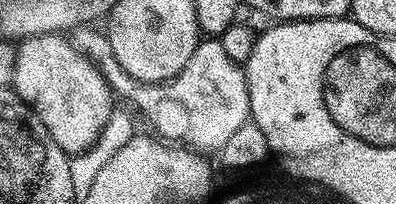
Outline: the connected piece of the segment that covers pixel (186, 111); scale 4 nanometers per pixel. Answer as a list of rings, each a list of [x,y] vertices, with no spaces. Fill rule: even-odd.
[[[92,24],[76,27],[70,34],[72,45],[78,47],[98,67],[117,99],[129,98],[144,113],[145,120],[157,130],[153,131],[161,139],[194,150],[197,154],[212,156],[224,147],[226,140],[230,140],[230,135],[233,132],[242,128],[244,122],[249,121],[248,85],[246,84],[243,65],[230,60],[230,56],[226,56],[222,44],[218,40],[202,40],[199,42],[194,48],[194,56],[190,56],[190,60],[186,60],[186,68],[182,68],[182,72],[178,76],[174,76],[165,82],[139,82],[124,71],[122,64],[118,64],[118,60],[114,60],[114,50],[110,48],[107,33],[103,29],[96,29],[100,28]]]

